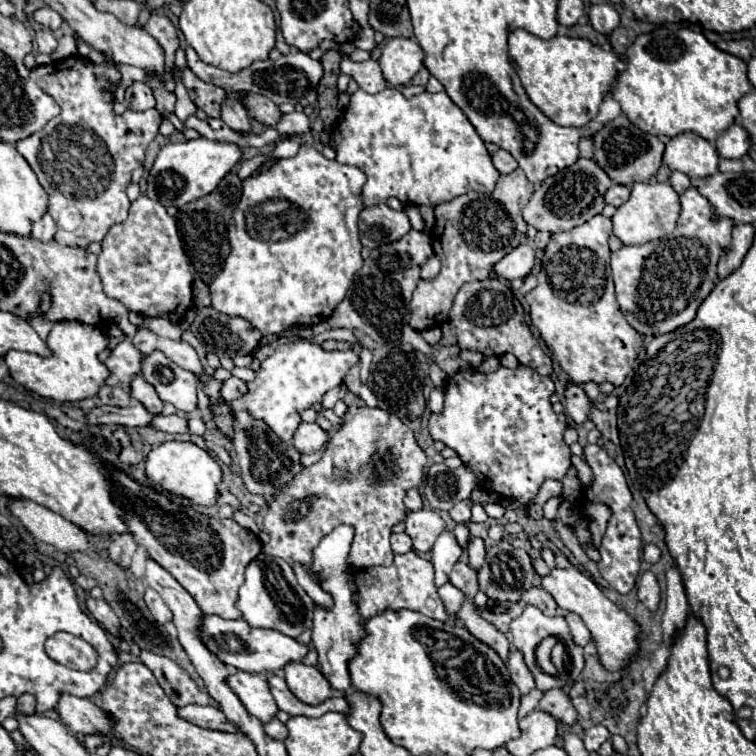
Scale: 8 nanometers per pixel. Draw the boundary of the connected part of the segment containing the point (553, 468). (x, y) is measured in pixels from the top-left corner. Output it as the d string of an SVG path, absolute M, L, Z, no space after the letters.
M500 367L496 373L488 375L474 369L462 369L448 379L448 385L444 387L444 411L442 415L430 415L428 429L434 441L442 441L458 453L464 465L476 475L480 489L528 503L536 497L540 485L546 479L562 479L570 469L572 453L562 439L568 421L566 415L552 411L552 393L554 381L530 367Z

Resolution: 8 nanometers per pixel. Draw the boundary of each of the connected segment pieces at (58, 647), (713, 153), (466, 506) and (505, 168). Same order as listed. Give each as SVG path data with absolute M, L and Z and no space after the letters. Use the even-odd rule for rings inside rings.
M56 633L46 641L46 653L70 667L70 669L80 669L80 671L90 671L96 665L96 651L80 637L74 637L70 633Z
M682 133L666 143L664 163L672 171L682 171L690 179L708 177L718 171L720 155L716 147L696 133Z
M471 499L458 501L458 503L455 503L452 509L449 510L449 514L456 523L468 521L471 517L472 506L473 502Z
M498 149L498 151L492 155L492 161L494 161L494 167L496 167L502 175L508 175L508 173L512 173L512 171L518 167L516 159L514 159L508 151L504 151L504 149Z

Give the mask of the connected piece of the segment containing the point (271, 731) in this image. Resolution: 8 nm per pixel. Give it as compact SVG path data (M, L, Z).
M274 717L268 725L264 725L264 731L266 731L268 737L272 737L272 739L276 739L276 741L286 741L286 737L288 737L286 725L284 725L282 721L278 721L276 717Z

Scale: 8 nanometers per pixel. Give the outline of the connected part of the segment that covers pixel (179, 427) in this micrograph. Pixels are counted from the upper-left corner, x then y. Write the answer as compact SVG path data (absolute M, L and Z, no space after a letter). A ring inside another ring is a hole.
M158 415L158 417L154 417L154 421L152 421L152 425L154 425L156 429L166 431L166 433L188 433L188 425L186 425L186 423L188 423L188 421L186 421L184 417L178 417L178 415L168 415L168 417Z

